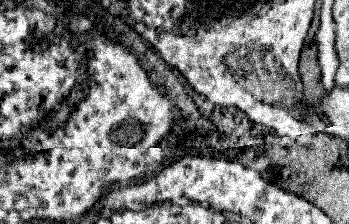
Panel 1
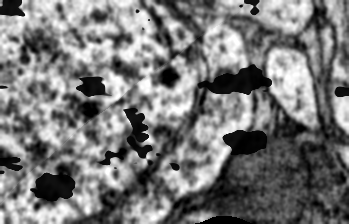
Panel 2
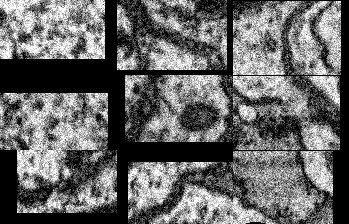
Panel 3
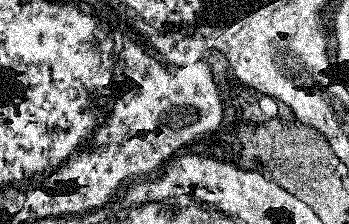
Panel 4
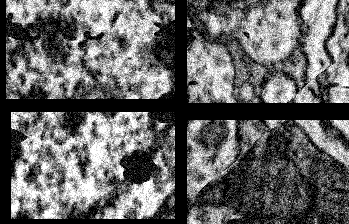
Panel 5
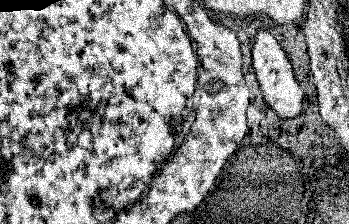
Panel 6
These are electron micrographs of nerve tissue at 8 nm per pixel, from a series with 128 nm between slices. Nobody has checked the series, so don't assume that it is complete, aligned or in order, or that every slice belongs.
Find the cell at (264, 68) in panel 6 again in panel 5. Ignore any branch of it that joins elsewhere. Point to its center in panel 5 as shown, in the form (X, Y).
(279, 95)

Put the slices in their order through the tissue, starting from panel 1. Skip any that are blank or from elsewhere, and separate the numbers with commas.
1, 4, 3, 5, 2, 6

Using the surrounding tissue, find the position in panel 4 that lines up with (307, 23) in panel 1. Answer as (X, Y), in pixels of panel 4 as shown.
(336, 10)

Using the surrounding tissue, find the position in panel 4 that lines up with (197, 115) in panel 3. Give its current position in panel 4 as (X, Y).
(199, 113)

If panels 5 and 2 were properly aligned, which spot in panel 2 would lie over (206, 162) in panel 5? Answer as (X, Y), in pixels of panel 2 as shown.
(215, 137)

